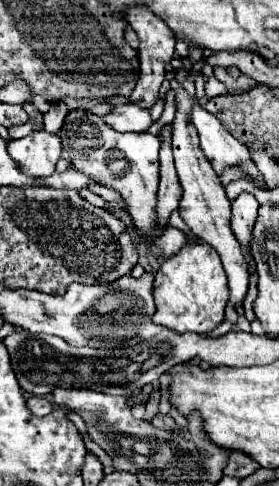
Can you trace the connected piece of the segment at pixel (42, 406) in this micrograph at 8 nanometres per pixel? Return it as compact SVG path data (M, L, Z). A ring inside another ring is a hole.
M31 396L27 400L27 406L35 416L47 416L53 410L53 404L47 398L37 398L37 396Z

